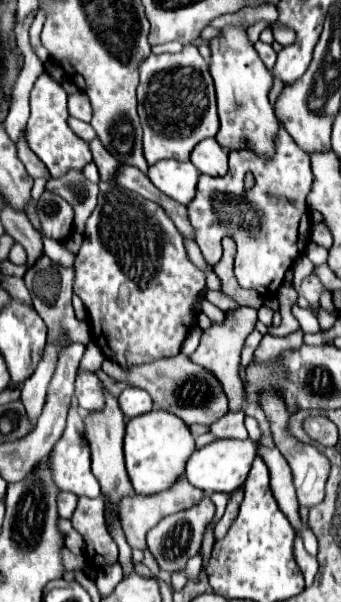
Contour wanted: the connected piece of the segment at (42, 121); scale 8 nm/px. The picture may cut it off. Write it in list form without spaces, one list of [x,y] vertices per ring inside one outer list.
[[[42,72],[34,82],[34,88],[30,94],[30,120],[28,120],[24,138],[30,150],[46,164],[52,178],[60,178],[70,170],[82,170],[92,160],[88,144],[68,128],[66,120],[68,120],[66,92],[52,76]]]

